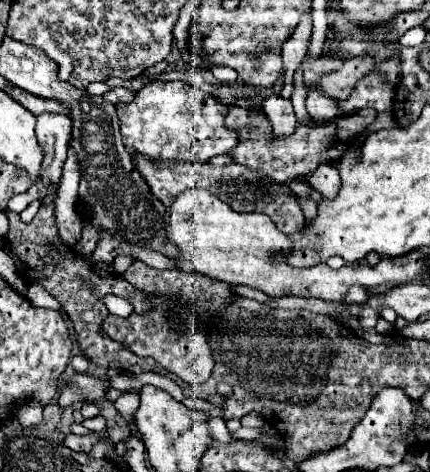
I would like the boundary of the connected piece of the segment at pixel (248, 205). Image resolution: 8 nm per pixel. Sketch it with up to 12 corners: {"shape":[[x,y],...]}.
{"shape":[[135,164],[171,206],[205,188],[235,212],[263,212],[297,236],[305,216],[287,184],[243,164]]}

